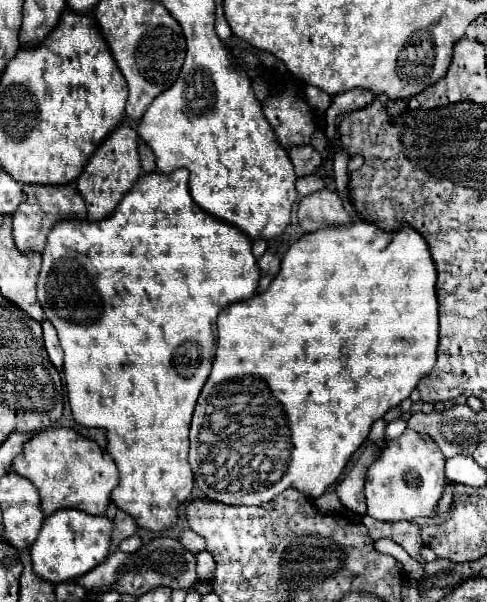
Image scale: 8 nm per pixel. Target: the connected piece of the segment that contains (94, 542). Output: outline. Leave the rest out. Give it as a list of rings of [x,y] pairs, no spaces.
[[[59,510],[49,514],[43,522],[43,528],[31,546],[31,560],[33,570],[43,580],[61,584],[69,580],[77,580],[79,576],[87,574],[95,566],[99,566],[109,554],[113,544],[113,518],[107,516],[91,516],[83,510]]]

